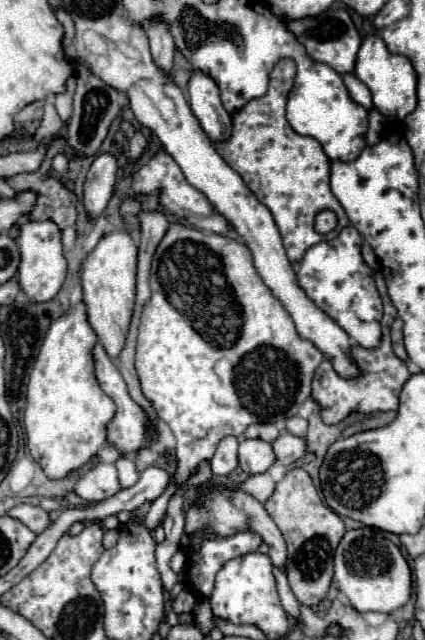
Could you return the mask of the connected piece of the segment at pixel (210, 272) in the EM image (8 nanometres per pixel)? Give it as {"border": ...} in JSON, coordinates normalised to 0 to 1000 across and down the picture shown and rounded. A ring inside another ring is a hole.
{"border":[[[409,348],[400,352],[400,358],[391,361],[381,380],[372,383],[367,395],[362,395],[362,408],[358,408],[358,427],[353,427],[353,448],[358,448],[358,467],[353,473],[339,480],[334,486],[334,495],[329,495],[329,514],[325,514],[325,539],[320,539],[320,561],[315,561],[315,573],[320,573],[320,583],[329,589],[329,605],[334,605],[334,617],[358,630],[358,639],[362,645],[400,664],[419,695],[414,695],[414,745],[409,745],[409,758],[419,761],[414,770],[400,777],[400,786],[395,786],[395,802],[391,802],[391,811],[386,811],[386,830],[391,830],[391,845],[376,848],[367,855],[367,873],[372,873],[372,892],[381,898],[381,911],[386,911],[386,920],[405,920],[414,911],[419,911],[419,898],[400,889],[400,870],[419,861],[419,852],[424,852],[424,842],[433,836],[433,770],[438,770],[438,761],[433,755],[447,748],[447,742],[471,730],[471,720],[494,720],[504,705],[508,705],[508,695],[518,692],[522,683],[532,680],[569,680],[579,673],[584,664],[593,661],[659,661],[678,652],[692,652],[706,639],[706,633],[729,620],[729,611],[734,611],[734,589],[739,589],[739,580],[748,577],[748,570],[762,564],[762,555],[720,530],[706,530],[701,520],[696,520],[696,511],[692,511],[692,502],[687,495],[678,492],[678,486],[664,480],[664,473],[640,461],[640,455],[621,445],[621,439],[612,436],[598,411],[593,411],[593,395],[588,389],[565,377],[565,373],[541,373],[532,367],[508,367],[508,364],[480,364],[480,361],[466,361],[466,358],[447,358],[447,355],[433,355],[424,348]]]}

